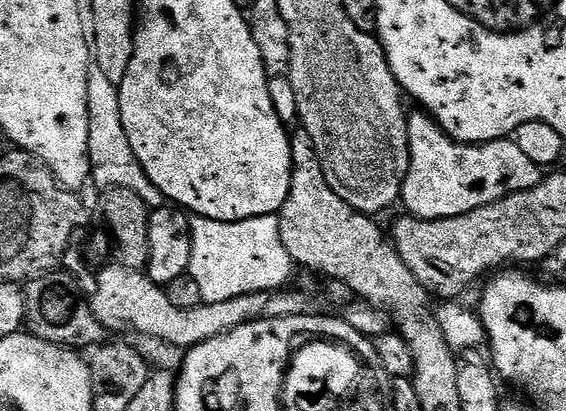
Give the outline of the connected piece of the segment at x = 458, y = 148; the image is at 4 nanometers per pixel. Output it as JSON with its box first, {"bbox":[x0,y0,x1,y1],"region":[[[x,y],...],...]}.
{"bbox":[402,112,545,218],"region":[[[426,112],[412,113],[407,120],[409,132],[409,172],[403,181],[402,205],[407,205],[406,213],[416,218],[452,218],[461,216],[465,212],[473,212],[473,208],[481,208],[485,204],[493,204],[513,192],[521,192],[533,188],[542,182],[545,174],[513,140],[500,140],[498,142],[481,142],[468,144],[455,142],[446,134],[437,133],[437,123]]]}

